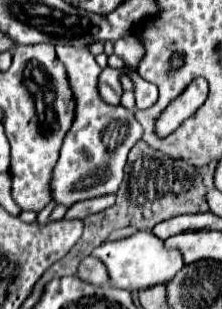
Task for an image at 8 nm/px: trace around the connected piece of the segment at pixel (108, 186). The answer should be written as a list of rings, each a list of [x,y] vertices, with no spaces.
[[[56,46],[60,62],[66,66],[70,84],[76,98],[76,116],[68,130],[60,160],[52,174],[52,200],[64,206],[72,206],[80,200],[116,194],[124,178],[124,164],[130,148],[142,138],[142,126],[134,118],[134,112],[122,106],[106,104],[98,94],[98,76],[102,68],[96,64],[88,48]]]

